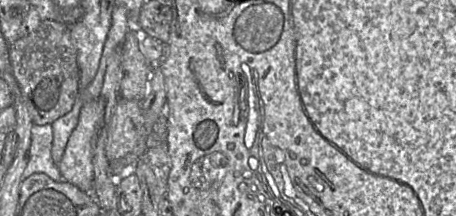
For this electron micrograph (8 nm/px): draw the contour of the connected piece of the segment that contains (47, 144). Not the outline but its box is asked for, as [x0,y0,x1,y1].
[22,124,63,181]

